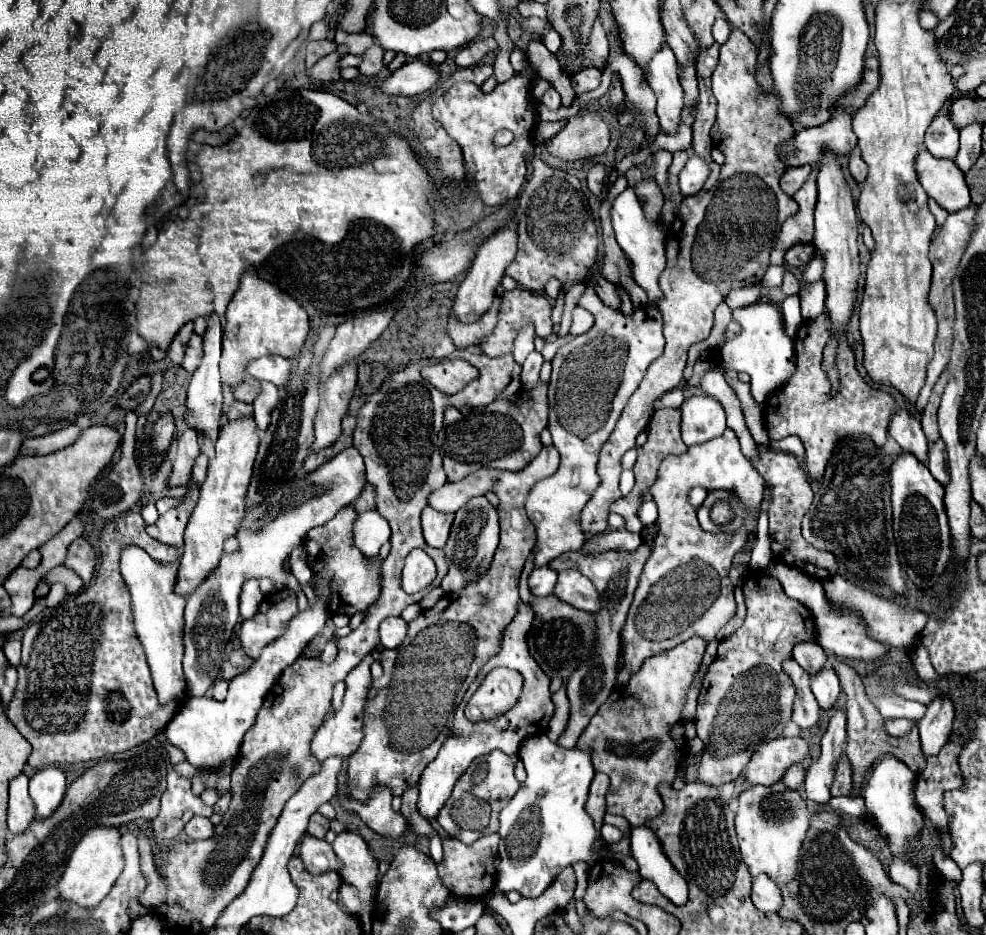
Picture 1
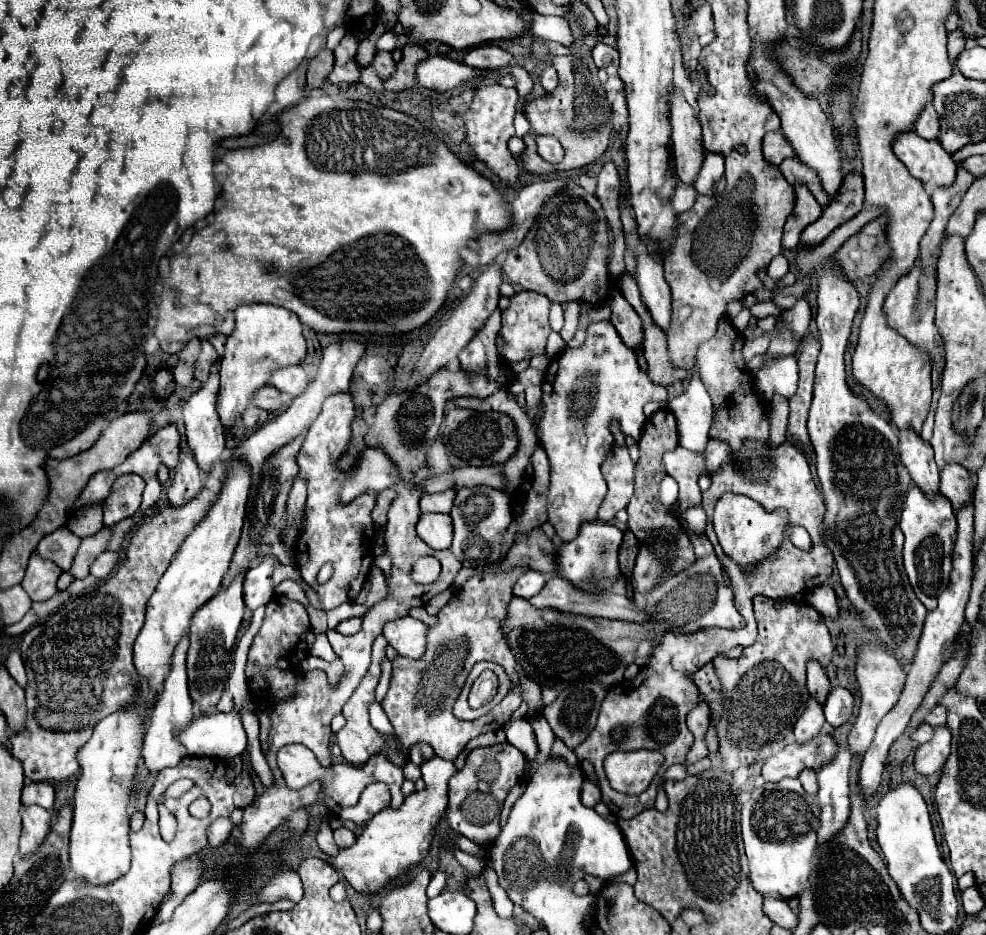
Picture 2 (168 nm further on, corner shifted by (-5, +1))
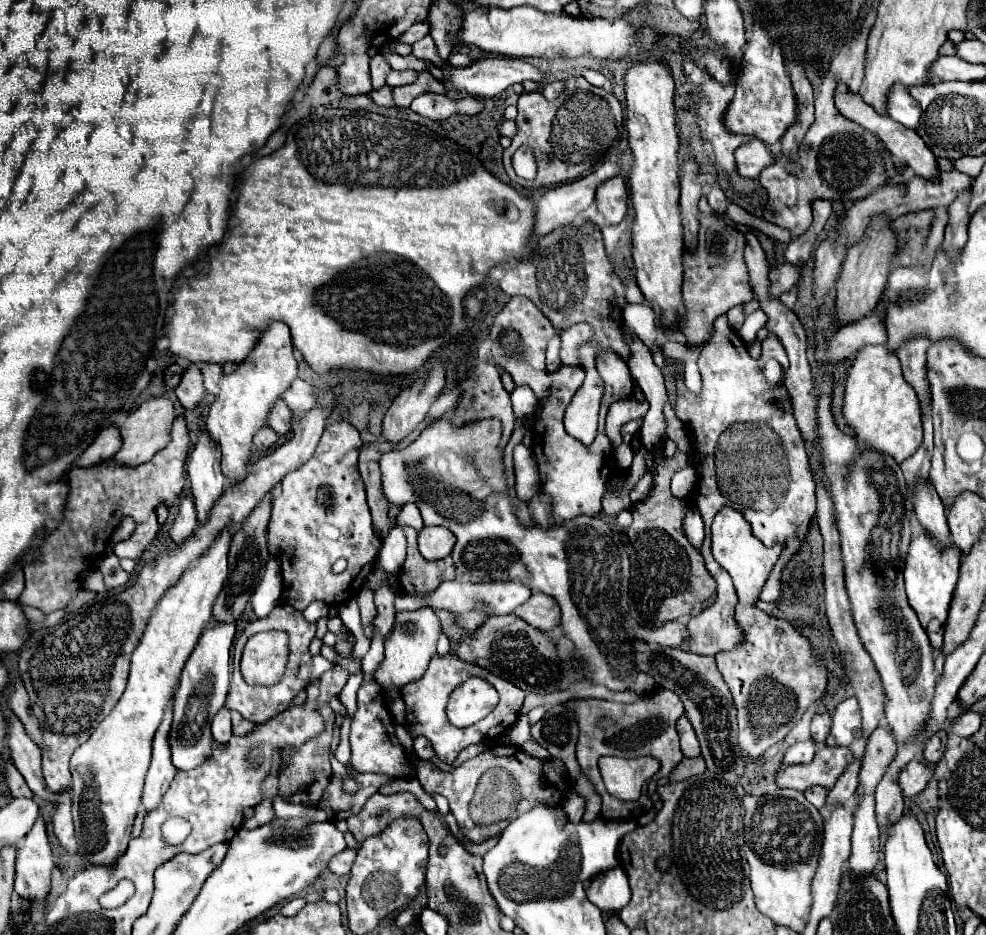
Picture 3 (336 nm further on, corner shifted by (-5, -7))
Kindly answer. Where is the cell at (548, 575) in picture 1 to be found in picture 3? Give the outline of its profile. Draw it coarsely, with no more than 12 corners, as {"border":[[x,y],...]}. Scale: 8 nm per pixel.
{"border":[[442,582],[426,596],[398,594],[396,612],[430,606],[512,614],[530,598],[520,582]]}

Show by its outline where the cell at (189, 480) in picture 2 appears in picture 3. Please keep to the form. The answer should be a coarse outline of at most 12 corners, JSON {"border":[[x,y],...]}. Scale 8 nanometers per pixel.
{"border":[[182,496],[170,528],[176,544],[192,538],[196,520],[192,496]]}

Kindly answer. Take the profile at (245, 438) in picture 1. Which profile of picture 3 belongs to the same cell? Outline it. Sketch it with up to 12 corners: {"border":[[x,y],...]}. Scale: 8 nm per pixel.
{"border":[[230,532],[158,602],[72,754],[80,854],[124,854],[152,738],[228,576]]}

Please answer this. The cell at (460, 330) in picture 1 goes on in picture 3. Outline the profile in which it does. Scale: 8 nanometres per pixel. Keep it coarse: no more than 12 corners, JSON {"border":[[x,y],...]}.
{"border":[[476,364],[454,424],[500,418],[502,448],[514,430],[510,394],[496,366]]}

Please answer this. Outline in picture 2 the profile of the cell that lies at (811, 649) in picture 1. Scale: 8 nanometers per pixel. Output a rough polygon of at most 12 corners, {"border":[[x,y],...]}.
{"border":[[808,660],[808,692],[824,704],[830,680],[818,660]]}

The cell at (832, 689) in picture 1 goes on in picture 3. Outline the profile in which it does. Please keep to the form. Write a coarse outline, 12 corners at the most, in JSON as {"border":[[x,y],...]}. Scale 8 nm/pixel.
{"border":[[858,700],[836,706],[826,744],[848,748],[862,736]]}

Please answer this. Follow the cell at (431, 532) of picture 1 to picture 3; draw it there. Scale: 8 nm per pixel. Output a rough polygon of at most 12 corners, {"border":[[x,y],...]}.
{"border":[[446,528],[418,532],[426,560],[448,558],[456,538]]}

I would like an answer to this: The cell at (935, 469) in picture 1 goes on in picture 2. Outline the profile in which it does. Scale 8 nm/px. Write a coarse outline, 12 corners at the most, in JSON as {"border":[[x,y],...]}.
{"border":[[940,470],[940,492],[954,508],[968,500],[968,470]]}

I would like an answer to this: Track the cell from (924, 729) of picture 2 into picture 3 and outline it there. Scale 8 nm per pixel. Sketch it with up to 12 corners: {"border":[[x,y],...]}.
{"border":[[944,730],[926,742],[924,758],[938,764],[946,752]]}

